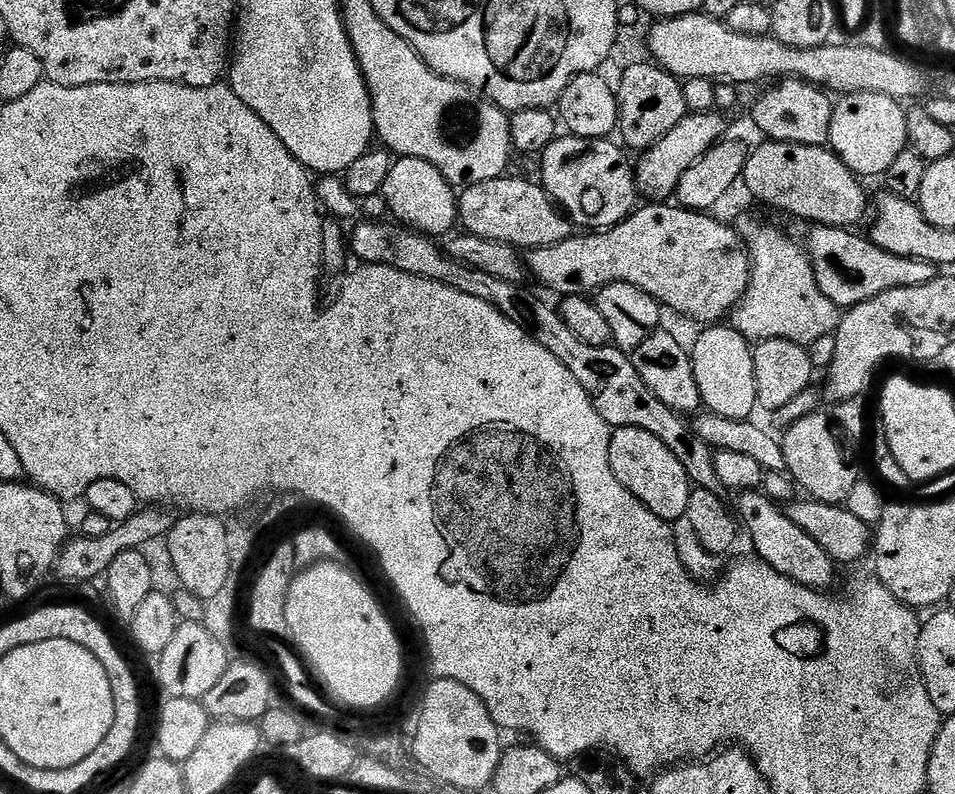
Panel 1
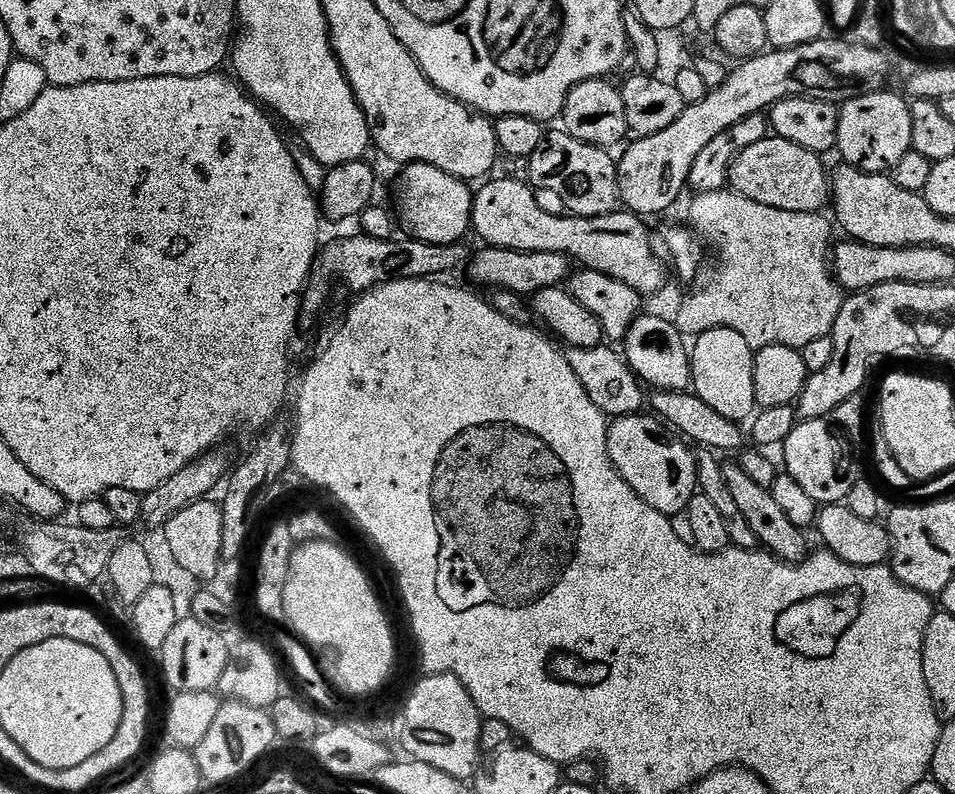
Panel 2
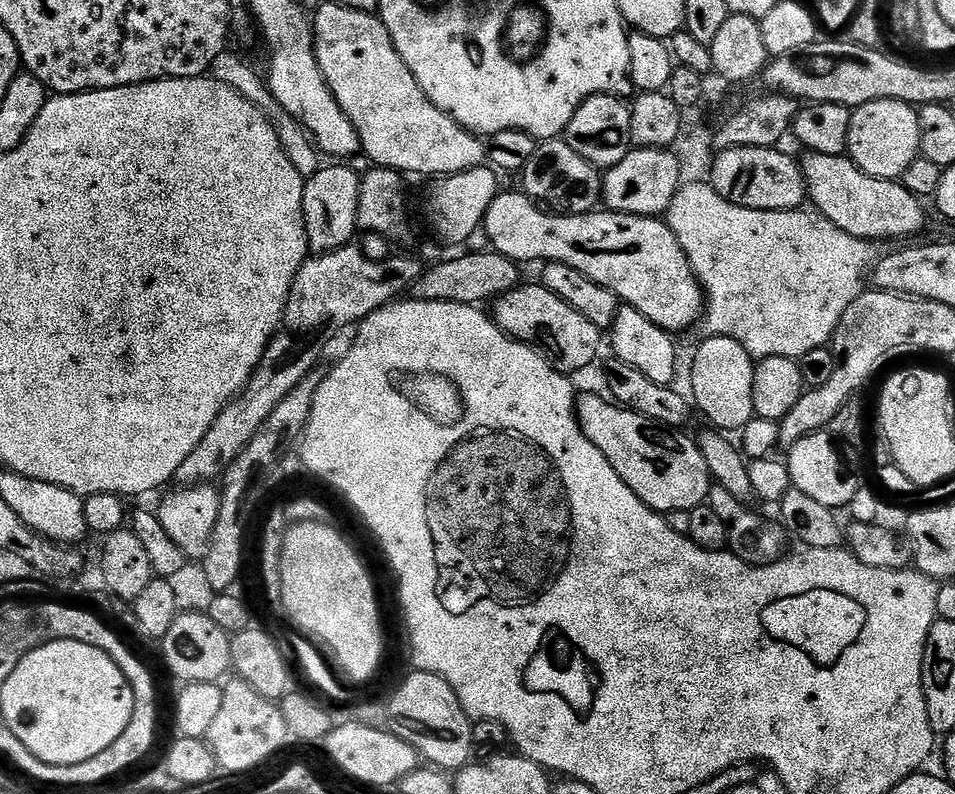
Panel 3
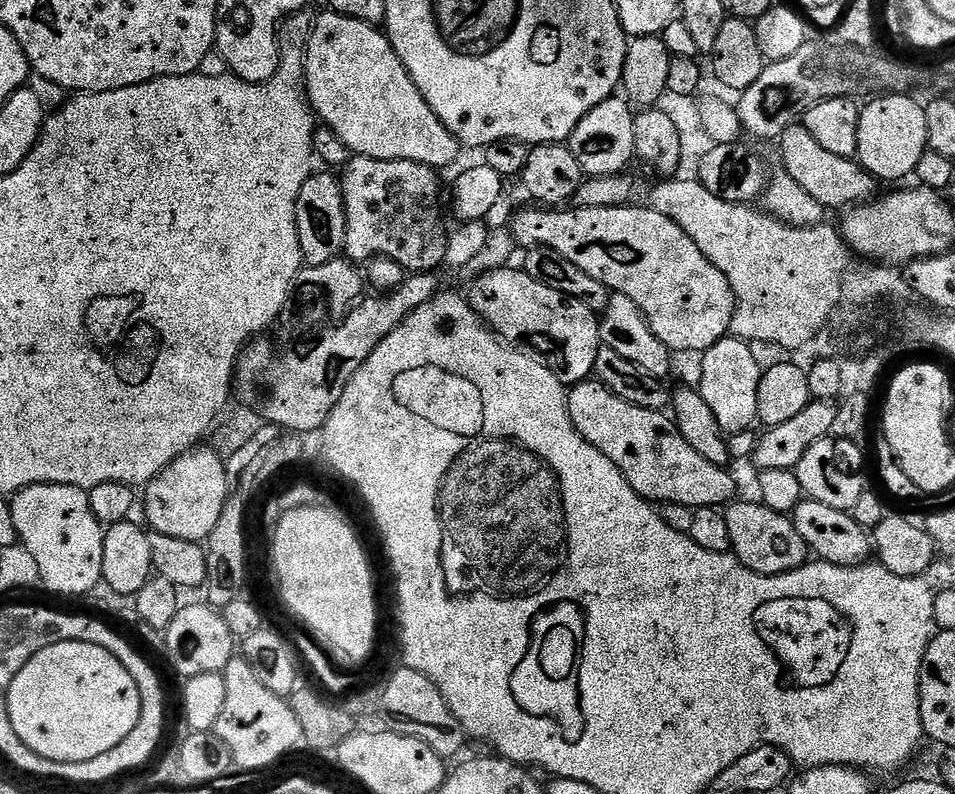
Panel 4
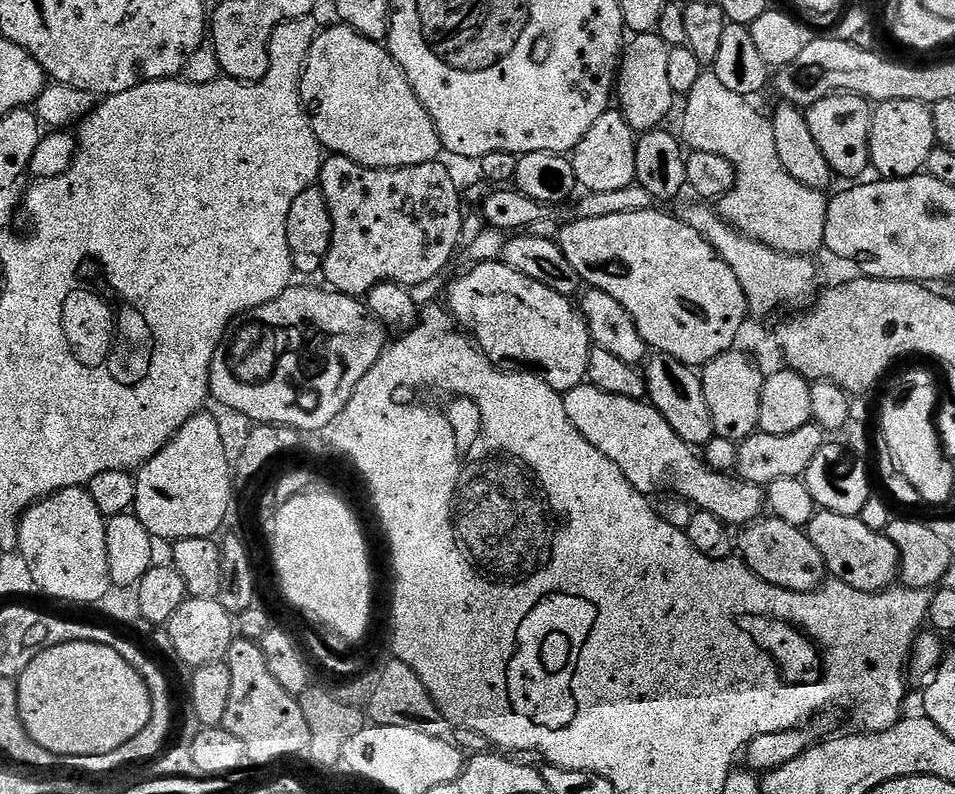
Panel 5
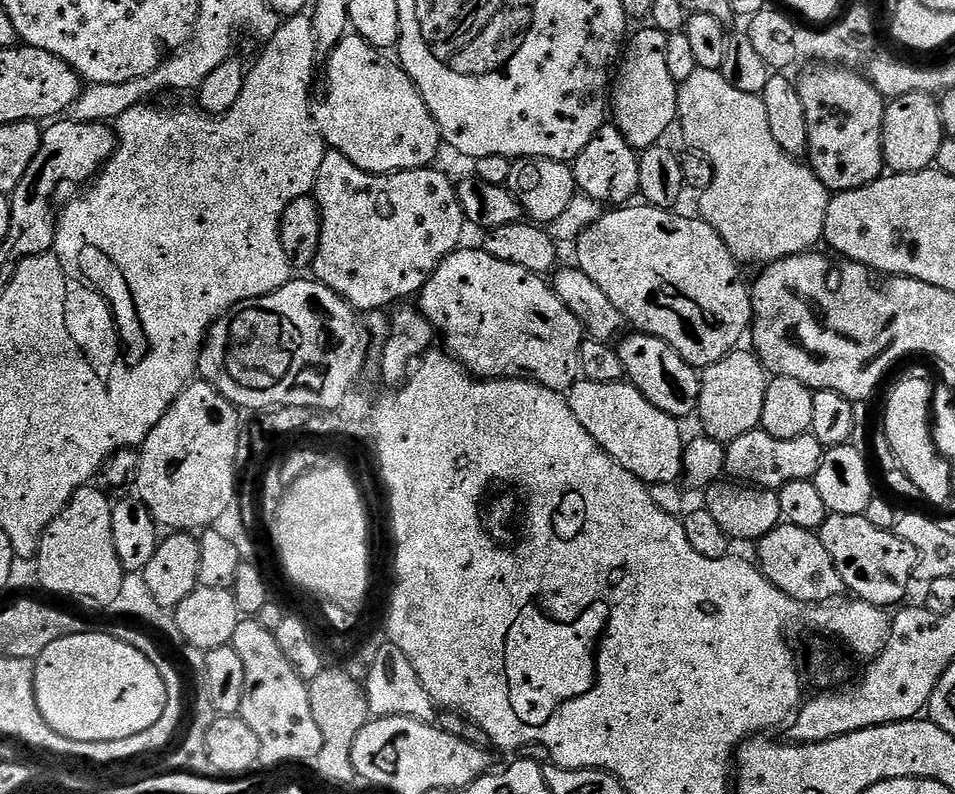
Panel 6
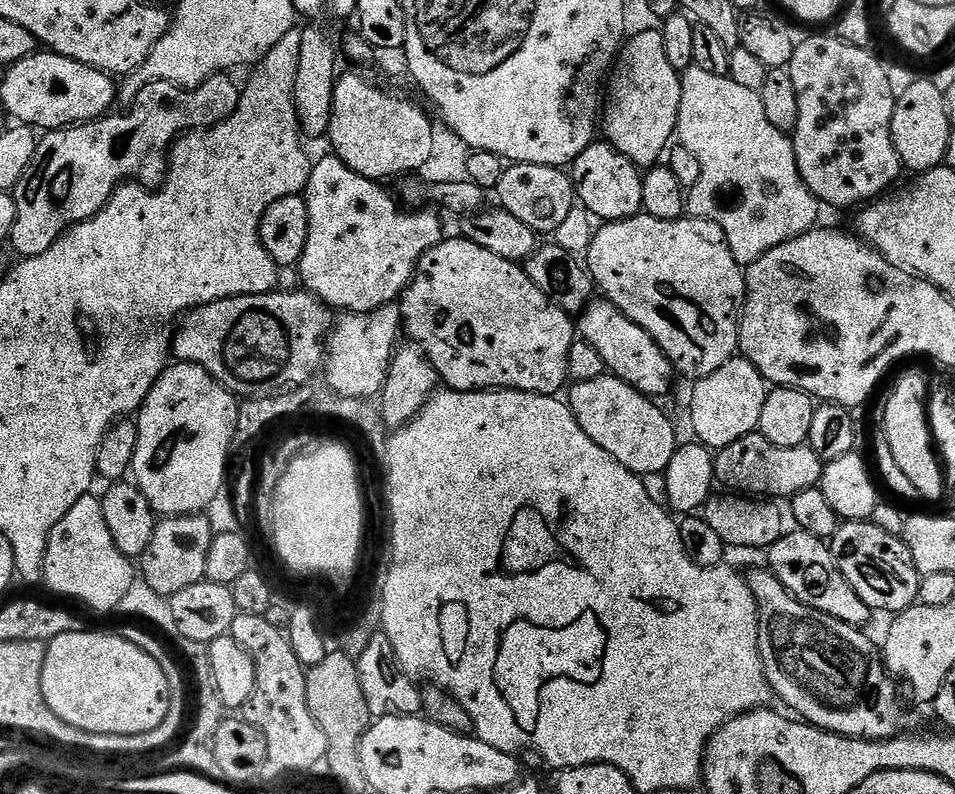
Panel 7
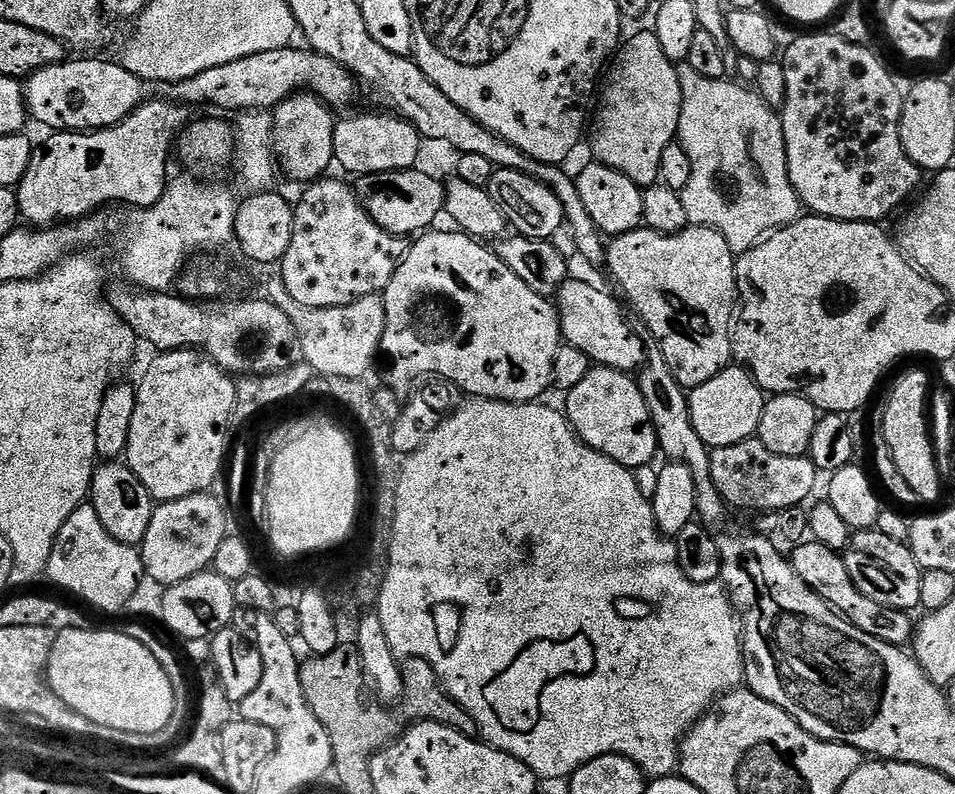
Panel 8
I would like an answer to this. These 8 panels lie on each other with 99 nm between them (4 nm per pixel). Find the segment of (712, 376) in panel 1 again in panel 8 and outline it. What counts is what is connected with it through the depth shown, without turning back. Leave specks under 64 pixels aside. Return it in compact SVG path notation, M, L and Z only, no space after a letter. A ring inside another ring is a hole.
M743 366L723 368L710 382L691 389L688 405L694 430L708 449L734 446L743 440L751 440L760 431L762 410L766 403L766 393Z

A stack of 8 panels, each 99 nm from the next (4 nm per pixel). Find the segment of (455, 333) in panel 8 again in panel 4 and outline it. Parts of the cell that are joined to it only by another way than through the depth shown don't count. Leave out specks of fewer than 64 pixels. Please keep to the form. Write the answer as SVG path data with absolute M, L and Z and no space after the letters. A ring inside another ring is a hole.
M505 266L482 273L470 284L466 292L466 303L479 314L481 320L496 333L497 336L508 342L524 342L529 340L541 357L546 358L549 368L555 372L558 379L566 386L580 384L595 373L595 359L601 348L600 343L600 316L590 310L584 301L577 296L567 296L558 290L550 290L550 286L542 286L538 278L530 278L530 274L519 267Z

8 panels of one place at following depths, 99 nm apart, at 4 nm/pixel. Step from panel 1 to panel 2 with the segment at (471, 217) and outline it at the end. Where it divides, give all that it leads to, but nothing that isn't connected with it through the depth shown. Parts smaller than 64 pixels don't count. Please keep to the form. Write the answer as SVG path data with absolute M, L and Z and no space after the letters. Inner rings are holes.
M521 180L485 183L485 188L475 193L472 202L472 228L484 239L485 245L515 252L562 254L573 261L581 260L585 269L626 282L641 294L647 294L651 288L656 292L663 290L668 272L652 249L652 236L641 217L627 210L617 210L593 220L584 220L571 214L555 216L536 201L537 193Z

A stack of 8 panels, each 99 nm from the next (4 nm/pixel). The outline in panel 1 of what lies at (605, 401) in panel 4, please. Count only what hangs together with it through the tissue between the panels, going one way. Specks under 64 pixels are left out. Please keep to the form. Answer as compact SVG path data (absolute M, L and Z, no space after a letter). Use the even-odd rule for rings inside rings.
M637 428L615 429L610 438L610 470L614 470L614 478L618 478L618 482L622 482L622 486L651 512L658 514L658 518L675 522L688 515L693 485L686 470L682 470L682 462L678 462L669 448L654 438L654 434L646 434L646 430Z

